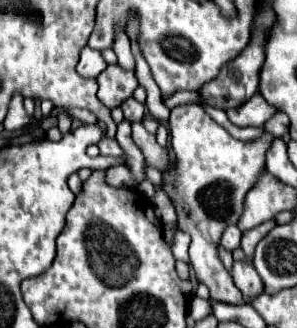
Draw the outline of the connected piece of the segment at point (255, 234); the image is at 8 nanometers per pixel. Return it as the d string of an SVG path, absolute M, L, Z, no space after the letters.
M261 223L259 227L253 227L253 229L249 229L249 231L245 231L243 233L243 237L241 237L241 249L243 249L243 253L251 259L253 257L253 247L267 235L267 231L269 229L263 229L265 225Z

